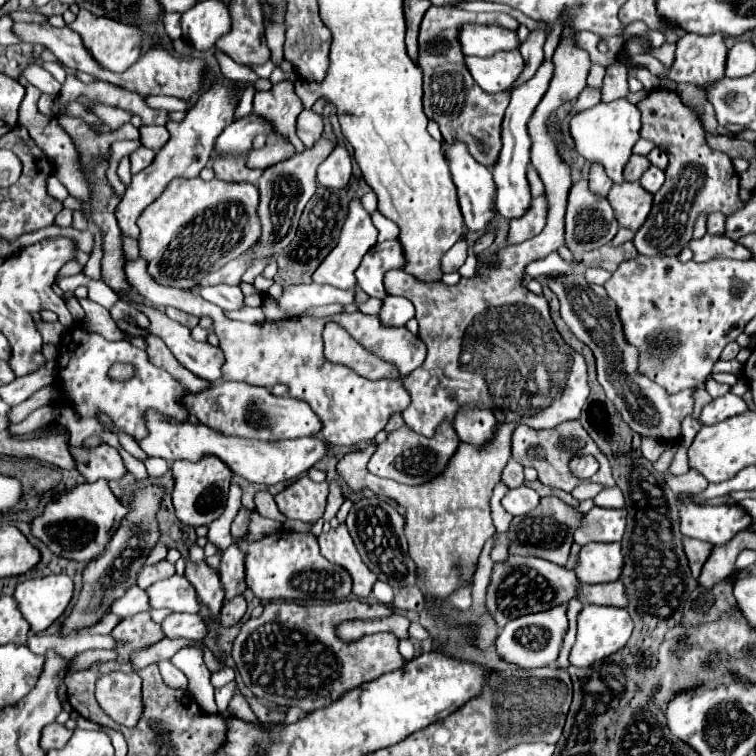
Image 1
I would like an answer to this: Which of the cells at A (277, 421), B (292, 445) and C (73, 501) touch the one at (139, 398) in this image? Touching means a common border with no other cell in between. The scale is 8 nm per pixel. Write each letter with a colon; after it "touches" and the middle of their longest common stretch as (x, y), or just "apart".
A: touches (183, 405)
B: touches (159, 413)
C: apart

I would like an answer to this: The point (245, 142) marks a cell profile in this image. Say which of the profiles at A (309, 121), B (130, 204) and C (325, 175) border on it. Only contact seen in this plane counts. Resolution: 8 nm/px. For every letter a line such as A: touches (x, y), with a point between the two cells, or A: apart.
A: apart
B: touches (218, 137)
C: apart

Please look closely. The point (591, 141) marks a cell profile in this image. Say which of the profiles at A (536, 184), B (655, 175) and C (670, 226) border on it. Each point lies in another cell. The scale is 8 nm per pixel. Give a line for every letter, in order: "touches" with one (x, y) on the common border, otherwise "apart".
A: apart
B: apart
C: touches (639, 119)

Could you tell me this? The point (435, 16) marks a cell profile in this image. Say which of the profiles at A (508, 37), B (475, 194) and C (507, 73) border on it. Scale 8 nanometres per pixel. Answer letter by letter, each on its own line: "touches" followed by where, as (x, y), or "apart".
A: touches (479, 23)
B: touches (456, 140)
C: touches (471, 74)

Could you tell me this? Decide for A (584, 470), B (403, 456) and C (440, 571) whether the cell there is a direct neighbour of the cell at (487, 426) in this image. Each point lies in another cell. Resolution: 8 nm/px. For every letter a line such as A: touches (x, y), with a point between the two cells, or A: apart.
A: apart
B: touches (455, 431)
C: touches (483, 442)

